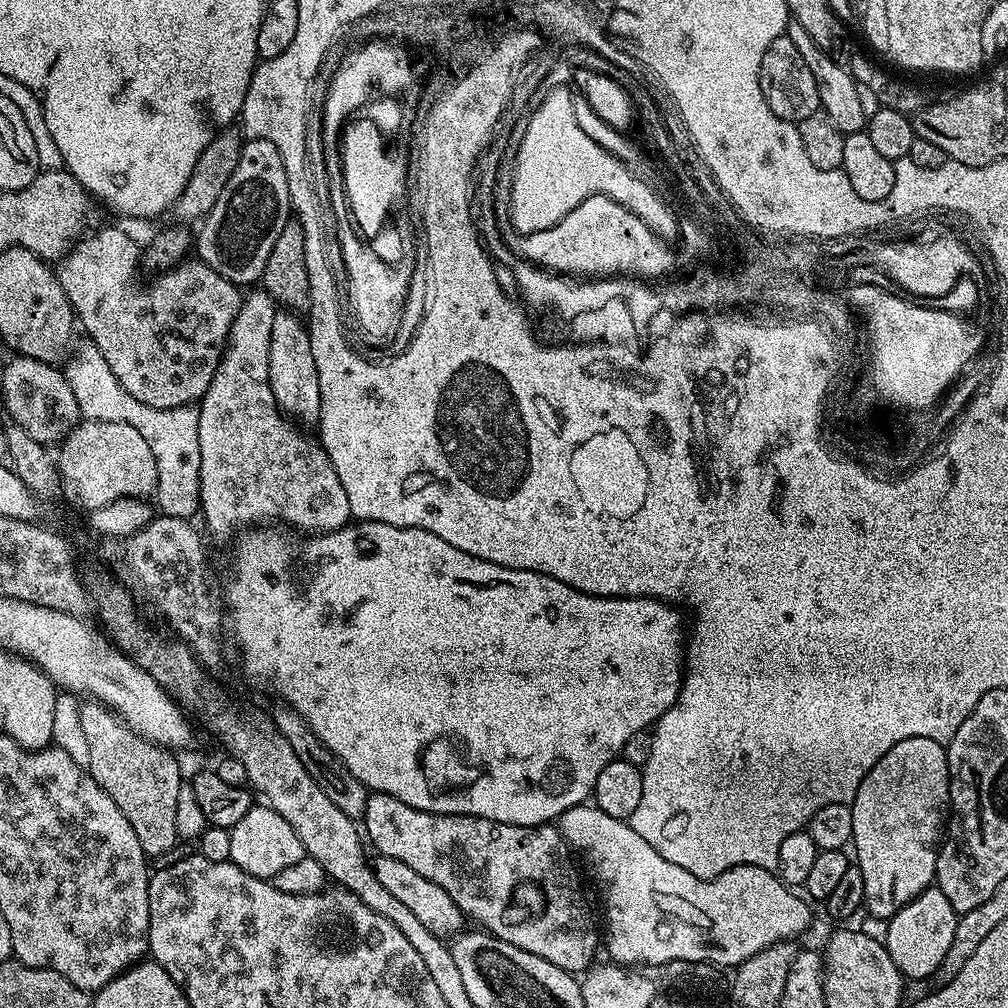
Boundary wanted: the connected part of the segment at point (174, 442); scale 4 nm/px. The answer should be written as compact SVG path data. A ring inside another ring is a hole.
M84 342L79 348L80 345L75 349L74 358L63 365L62 371L70 382L70 390L74 390L74 398L78 398L81 417L98 422L126 422L126 426L134 426L134 430L146 438L150 454L154 454L154 462L158 466L154 501L160 507L159 511L165 516L183 520L197 515L200 512L199 411L192 406L155 408L146 406L146 402L138 402L138 398L134 398L134 394L126 394L118 378L114 378L114 370L110 370L96 344Z

